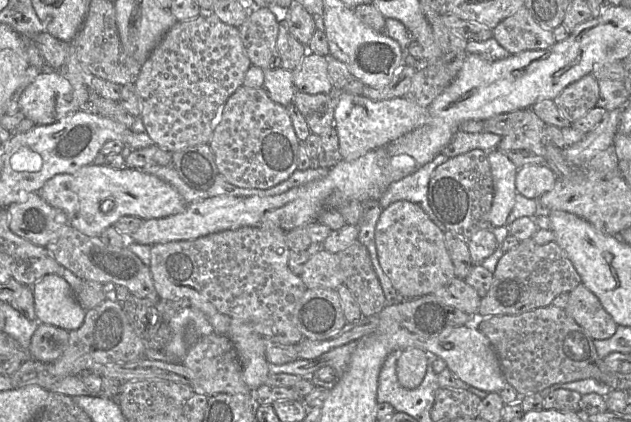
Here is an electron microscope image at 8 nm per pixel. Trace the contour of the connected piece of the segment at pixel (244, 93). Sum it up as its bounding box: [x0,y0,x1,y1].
[209,86,299,189]

